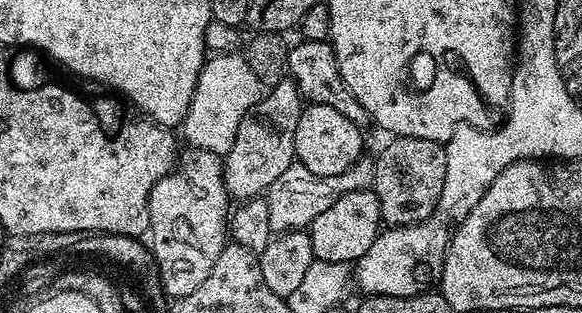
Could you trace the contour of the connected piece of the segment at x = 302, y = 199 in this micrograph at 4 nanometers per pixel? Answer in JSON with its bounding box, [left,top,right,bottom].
[267,158,373,234]

